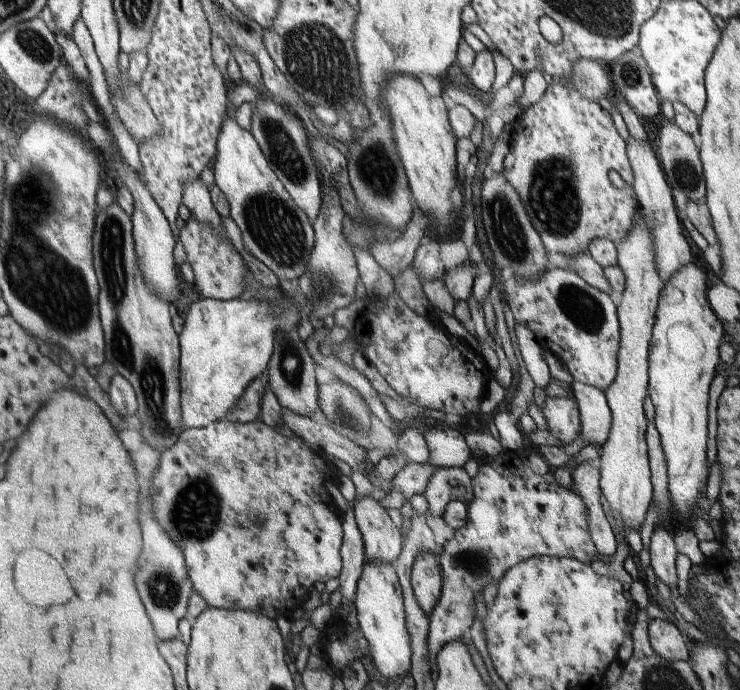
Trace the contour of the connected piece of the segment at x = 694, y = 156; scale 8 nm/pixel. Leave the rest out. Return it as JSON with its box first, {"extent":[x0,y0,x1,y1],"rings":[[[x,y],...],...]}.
{"extent":[654,120,705,202],"rings":[[[664,120],[658,138],[654,142],[658,158],[660,158],[667,183],[671,190],[680,190],[690,201],[704,202],[705,200],[705,176],[703,173],[703,164],[699,155],[697,144],[686,134],[674,120]]]}

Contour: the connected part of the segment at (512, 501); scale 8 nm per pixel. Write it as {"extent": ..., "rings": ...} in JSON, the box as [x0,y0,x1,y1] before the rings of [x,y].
{"extent":[427,450,597,667],"rings":[[[503,450],[496,456],[481,461],[479,473],[471,478],[473,497],[466,505],[468,518],[462,528],[455,530],[454,537],[443,541],[442,552],[438,554],[441,577],[443,580],[440,598],[429,612],[429,635],[427,647],[429,661],[434,667],[438,651],[446,643],[463,637],[470,629],[475,618],[476,594],[483,592],[488,584],[498,582],[512,568],[522,561],[534,557],[568,557],[590,565],[596,558],[597,548],[589,533],[588,511],[581,496],[572,488],[557,483],[546,482],[542,475],[533,472],[522,461],[522,454]]]}

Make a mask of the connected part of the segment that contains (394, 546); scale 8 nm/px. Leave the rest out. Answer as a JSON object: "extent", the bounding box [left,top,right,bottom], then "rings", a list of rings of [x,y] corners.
{"extent":[353,496,402,562],"rings":[[[364,496],[355,500],[353,511],[363,536],[366,562],[396,562],[401,555],[402,536],[386,508],[374,498]]]}

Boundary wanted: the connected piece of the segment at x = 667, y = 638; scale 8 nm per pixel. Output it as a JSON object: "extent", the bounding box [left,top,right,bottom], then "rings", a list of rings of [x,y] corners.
{"extent":[649,620,690,661],"rings":[[[649,620],[649,641],[652,648],[667,661],[688,661],[690,652],[680,629],[670,620]]]}

